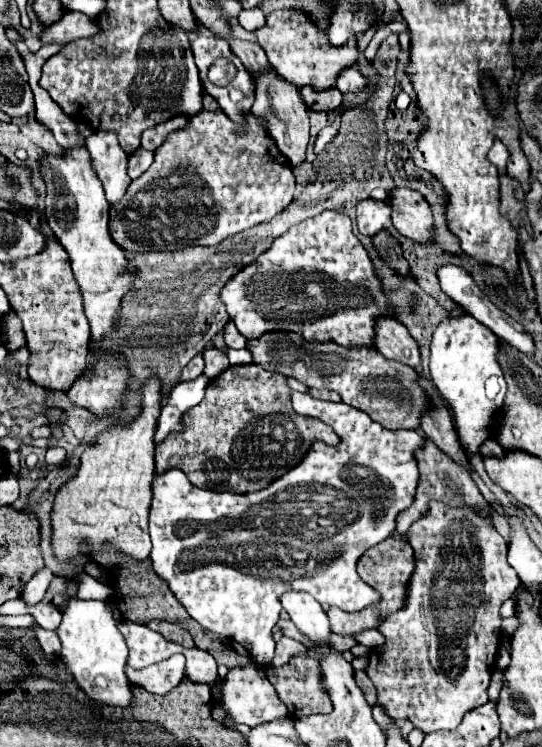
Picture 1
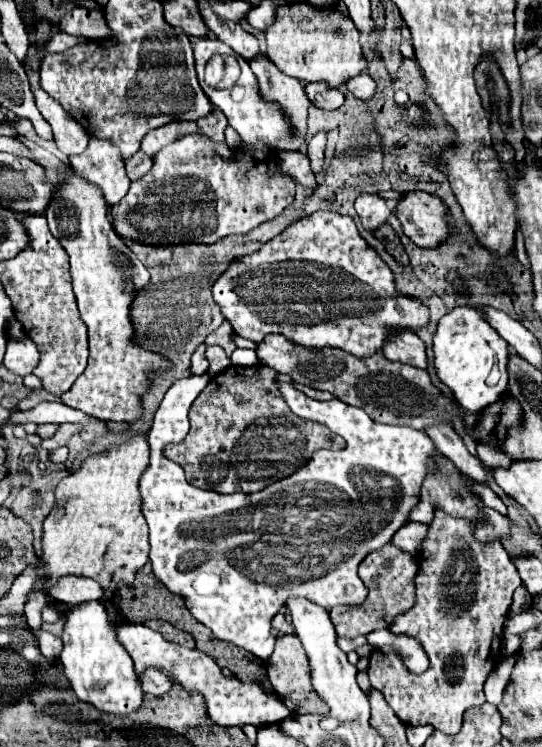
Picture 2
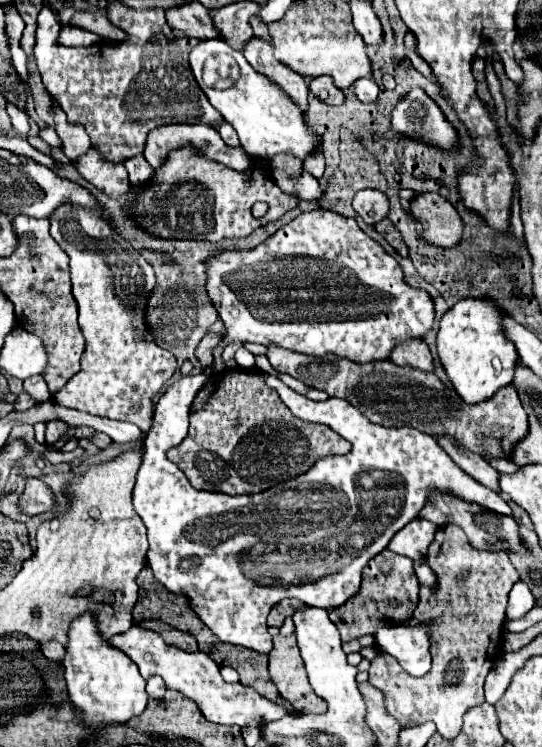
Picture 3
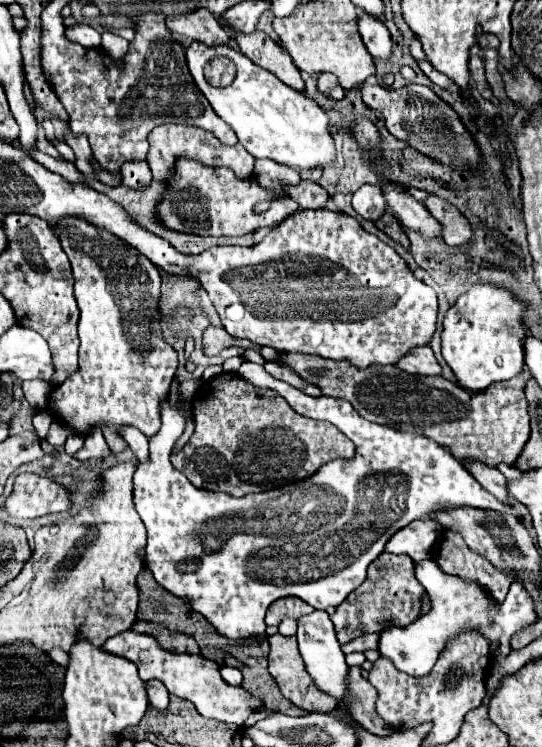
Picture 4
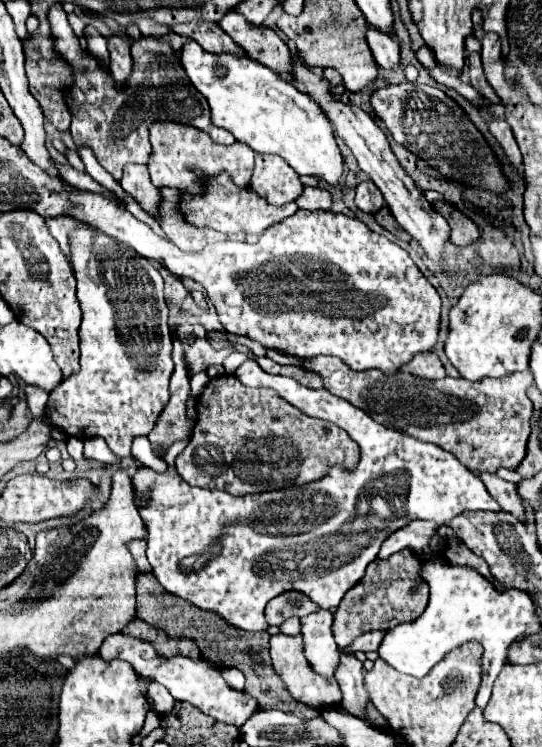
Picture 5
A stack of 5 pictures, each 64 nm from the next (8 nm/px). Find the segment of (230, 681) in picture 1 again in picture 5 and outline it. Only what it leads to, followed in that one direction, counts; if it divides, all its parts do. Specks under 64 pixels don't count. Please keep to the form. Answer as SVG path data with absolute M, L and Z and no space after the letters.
M112 634L104 640L104 644L100 646L100 656L104 660L126 660L130 662L136 672L144 678L152 678L160 684L164 684L170 694L174 696L174 700L184 700L190 702L192 706L196 706L200 712L204 712L206 716L212 716L224 724L234 724L240 726L244 724L244 720L248 720L248 716L252 716L254 710L258 710L258 702L242 692L242 690L234 690L226 684L226 680L220 676L220 668L216 664L212 664L210 660L192 660L186 656L172 656L172 658L162 658L154 646L150 642L142 642L134 636L126 636L126 634Z

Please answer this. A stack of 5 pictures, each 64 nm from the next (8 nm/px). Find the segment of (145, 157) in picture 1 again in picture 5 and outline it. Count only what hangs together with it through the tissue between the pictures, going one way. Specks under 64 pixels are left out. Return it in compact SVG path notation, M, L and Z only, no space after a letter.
M126 164L120 186L140 204L142 210L146 210L150 216L156 216L156 206L158 206L160 196L158 196L158 188L150 182L148 166Z

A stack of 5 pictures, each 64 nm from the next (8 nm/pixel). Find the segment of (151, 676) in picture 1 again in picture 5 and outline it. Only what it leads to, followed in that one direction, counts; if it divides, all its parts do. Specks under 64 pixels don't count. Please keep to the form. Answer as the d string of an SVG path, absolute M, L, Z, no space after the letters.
M150 682L148 686L148 692L146 692L146 698L150 702L150 708L158 714L166 714L166 712L172 712L174 708L174 698L172 694L162 686L162 684L156 684L156 682Z

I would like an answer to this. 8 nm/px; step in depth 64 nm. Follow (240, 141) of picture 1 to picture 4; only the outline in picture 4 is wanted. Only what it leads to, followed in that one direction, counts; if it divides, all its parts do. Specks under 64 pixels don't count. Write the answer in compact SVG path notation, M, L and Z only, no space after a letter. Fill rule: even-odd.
M176 158L176 170L166 180L166 192L156 206L156 220L168 230L196 236L244 236L264 226L276 226L286 216L298 210L292 198L270 200L268 192L256 184L256 176L238 178L230 168L208 168L192 158ZM260 200L270 200L270 208L264 214L254 214L252 208Z

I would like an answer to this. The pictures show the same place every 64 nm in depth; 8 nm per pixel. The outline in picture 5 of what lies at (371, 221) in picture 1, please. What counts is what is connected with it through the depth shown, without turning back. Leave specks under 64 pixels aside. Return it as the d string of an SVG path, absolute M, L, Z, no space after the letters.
M370 180L368 182L360 182L356 186L356 198L354 198L354 202L356 202L356 206L362 212L368 212L368 214L376 214L384 206L382 192Z

